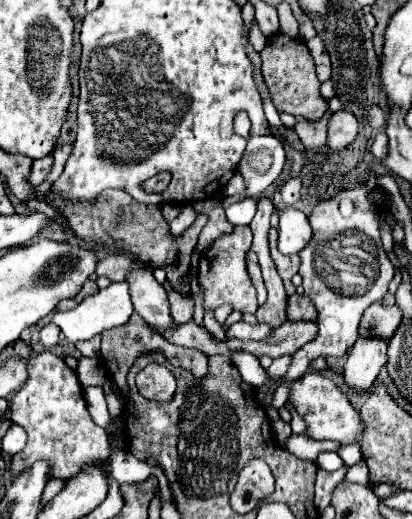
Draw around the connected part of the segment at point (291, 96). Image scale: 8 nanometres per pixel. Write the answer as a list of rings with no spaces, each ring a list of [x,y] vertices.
[[[276,32],[268,36],[264,50],[260,52],[262,58],[262,76],[272,94],[272,102],[280,112],[292,112],[296,116],[306,116],[308,120],[320,120],[328,108],[326,98],[320,94],[320,80],[316,76],[314,58],[300,38],[290,38],[284,32]]]

